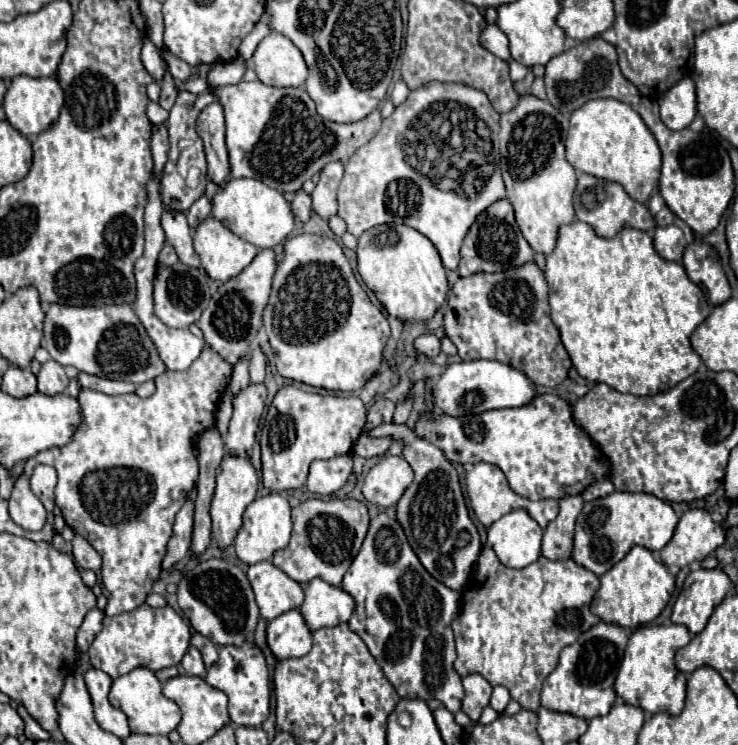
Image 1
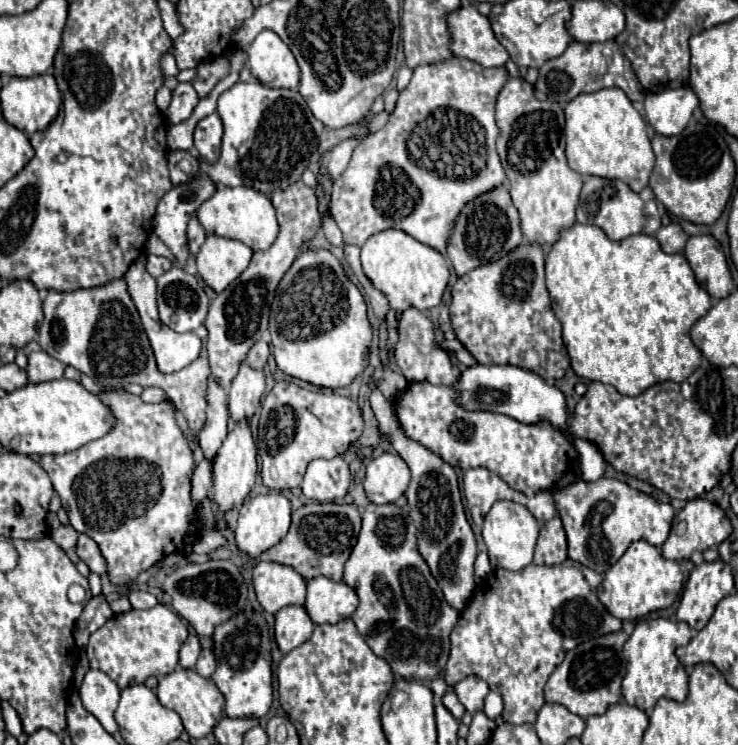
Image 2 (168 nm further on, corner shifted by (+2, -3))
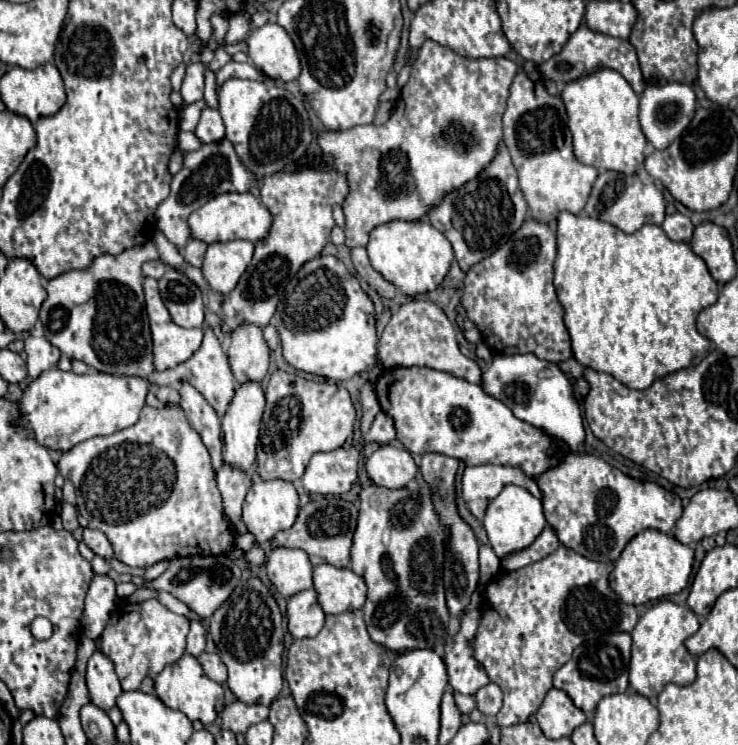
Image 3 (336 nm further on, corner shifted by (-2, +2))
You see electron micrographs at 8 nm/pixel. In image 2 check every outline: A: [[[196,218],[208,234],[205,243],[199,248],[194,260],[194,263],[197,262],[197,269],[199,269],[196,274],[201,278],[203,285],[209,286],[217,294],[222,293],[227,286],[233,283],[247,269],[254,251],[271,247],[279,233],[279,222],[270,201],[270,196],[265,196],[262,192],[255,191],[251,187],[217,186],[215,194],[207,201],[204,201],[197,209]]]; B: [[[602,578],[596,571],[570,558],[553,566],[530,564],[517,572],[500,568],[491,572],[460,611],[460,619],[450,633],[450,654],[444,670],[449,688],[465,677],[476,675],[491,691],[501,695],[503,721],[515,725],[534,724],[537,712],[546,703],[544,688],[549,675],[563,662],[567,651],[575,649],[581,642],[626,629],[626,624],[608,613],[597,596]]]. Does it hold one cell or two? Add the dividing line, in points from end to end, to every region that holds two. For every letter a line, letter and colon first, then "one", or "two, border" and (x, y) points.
A: two, border (208, 235), (216, 234), (227, 238), (235, 238), (244, 242), (253, 251)
B: one

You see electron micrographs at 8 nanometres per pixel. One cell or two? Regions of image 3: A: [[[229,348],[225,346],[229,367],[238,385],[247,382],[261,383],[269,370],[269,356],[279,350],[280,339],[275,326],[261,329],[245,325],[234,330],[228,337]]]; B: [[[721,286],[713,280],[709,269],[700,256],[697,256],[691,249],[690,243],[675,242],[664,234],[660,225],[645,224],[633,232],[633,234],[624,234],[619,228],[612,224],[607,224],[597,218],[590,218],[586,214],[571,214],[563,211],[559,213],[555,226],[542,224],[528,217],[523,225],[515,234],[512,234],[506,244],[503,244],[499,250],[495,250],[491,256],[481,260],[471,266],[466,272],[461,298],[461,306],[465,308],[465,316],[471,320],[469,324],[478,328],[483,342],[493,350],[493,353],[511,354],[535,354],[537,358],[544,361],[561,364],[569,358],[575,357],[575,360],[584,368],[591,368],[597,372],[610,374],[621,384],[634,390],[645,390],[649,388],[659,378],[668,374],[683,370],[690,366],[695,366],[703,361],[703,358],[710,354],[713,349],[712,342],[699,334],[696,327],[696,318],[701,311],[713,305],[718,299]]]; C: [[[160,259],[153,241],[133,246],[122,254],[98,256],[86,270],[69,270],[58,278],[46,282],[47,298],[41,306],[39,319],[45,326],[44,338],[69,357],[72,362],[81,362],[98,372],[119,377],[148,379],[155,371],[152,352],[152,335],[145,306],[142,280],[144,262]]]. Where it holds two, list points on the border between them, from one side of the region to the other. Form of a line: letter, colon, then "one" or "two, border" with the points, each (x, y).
A: two, border (262, 329), (262, 338), (272, 352)
B: two, border (554, 227), (553, 284), (556, 298), (563, 311), (563, 323), (570, 337), (573, 356)
C: one

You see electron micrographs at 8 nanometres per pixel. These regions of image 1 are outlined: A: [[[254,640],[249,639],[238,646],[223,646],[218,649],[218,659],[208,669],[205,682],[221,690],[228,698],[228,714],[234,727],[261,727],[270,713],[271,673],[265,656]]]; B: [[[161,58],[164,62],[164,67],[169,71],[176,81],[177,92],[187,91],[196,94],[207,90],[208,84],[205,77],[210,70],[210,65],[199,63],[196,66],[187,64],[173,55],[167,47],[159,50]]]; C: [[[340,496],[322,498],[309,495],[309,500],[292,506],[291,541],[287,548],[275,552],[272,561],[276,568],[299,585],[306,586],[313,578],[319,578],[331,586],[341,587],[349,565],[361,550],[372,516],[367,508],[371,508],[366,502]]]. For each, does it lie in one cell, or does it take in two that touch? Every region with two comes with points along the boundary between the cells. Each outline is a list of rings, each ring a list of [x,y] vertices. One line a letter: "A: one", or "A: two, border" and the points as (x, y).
A: one
B: two, border (204, 76), (192, 76), (176, 81)
C: one

